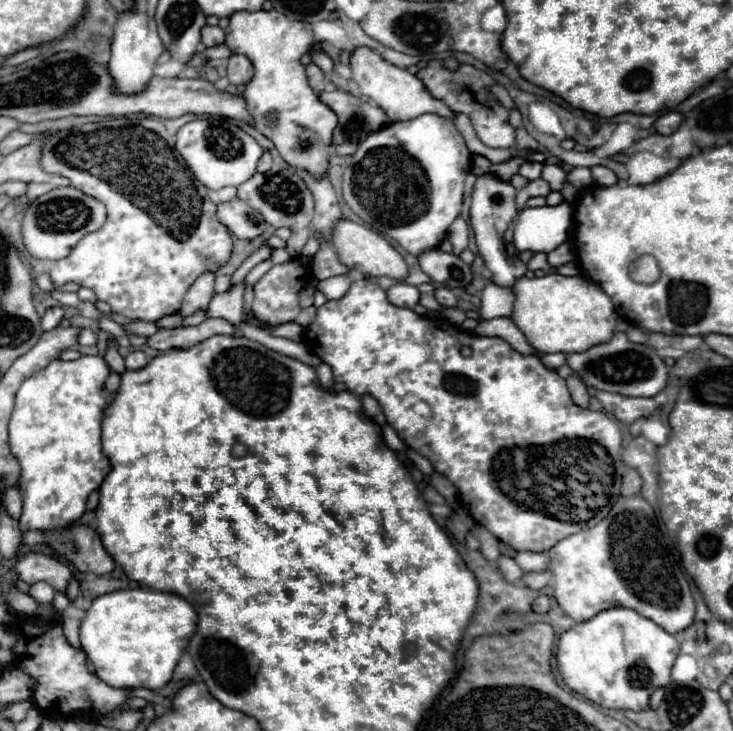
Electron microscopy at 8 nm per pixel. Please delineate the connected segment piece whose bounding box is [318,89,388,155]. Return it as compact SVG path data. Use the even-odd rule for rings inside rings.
M324 91L318 95L318 99L326 103L338 117L338 127L334 131L334 149L338 155L350 155L370 131L388 123L388 117L380 107L372 107L346 91Z

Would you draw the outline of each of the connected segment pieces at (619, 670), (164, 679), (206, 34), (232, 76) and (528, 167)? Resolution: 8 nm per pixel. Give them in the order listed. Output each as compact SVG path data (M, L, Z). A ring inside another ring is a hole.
M614 607L562 633L556 659L564 683L588 701L606 709L644 711L648 709L650 695L672 681L670 669L678 651L676 637L660 625L634 609Z
M139 586L94 599L80 625L80 641L96 667L98 679L106 685L156 691L172 679L182 651L196 633L196 621L198 615L184 597Z
M204 25L202 27L202 43L206 47L212 47L212 45L220 45L224 43L224 31L220 27L212 27L212 25Z
M230 55L228 59L228 79L232 85L246 85L254 75L254 67L244 55Z
M528 161L528 163L522 163L522 167L520 167L520 175L526 177L526 179L530 179L530 181L532 179L538 179L540 173L542 173L542 163Z

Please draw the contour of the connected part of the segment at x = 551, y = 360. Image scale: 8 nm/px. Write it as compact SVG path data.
M540 353L540 361L542 361L548 369L558 369L560 365L566 363L566 355L564 355L564 353Z

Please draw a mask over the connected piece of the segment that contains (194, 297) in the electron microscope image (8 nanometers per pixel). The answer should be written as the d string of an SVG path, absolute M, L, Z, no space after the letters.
M204 273L188 289L188 293L184 297L184 303L182 303L178 313L182 317L188 317L188 315L192 315L192 313L196 313L200 309L206 309L212 295L214 295L214 273Z

